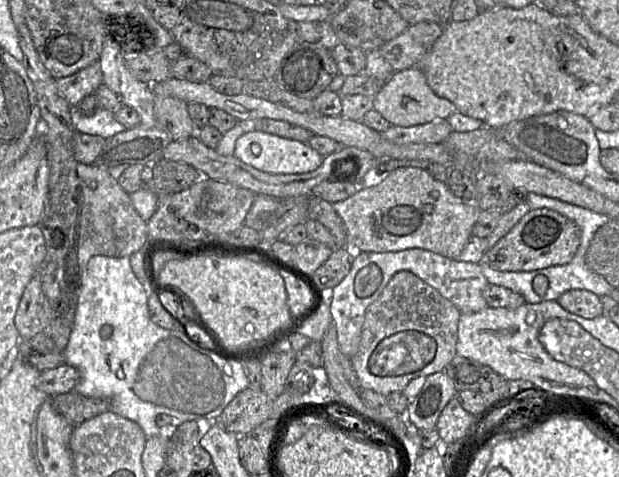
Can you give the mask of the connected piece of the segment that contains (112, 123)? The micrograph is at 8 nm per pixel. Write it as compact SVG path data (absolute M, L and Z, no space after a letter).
M78 106L70 107L71 122L75 131L98 135L105 139L126 130L126 127L114 119L113 113L98 107L91 116L84 115Z

